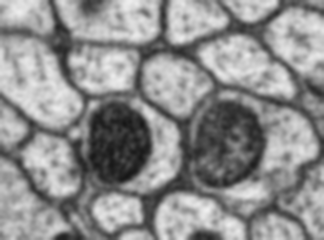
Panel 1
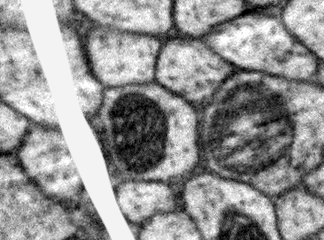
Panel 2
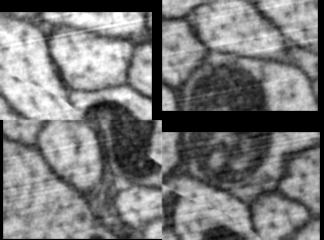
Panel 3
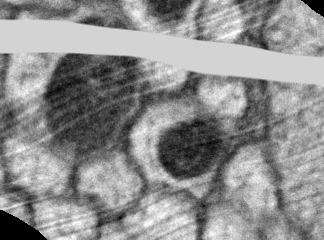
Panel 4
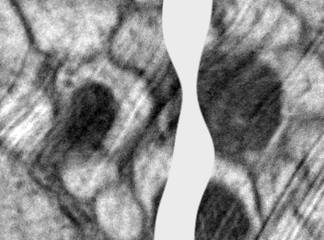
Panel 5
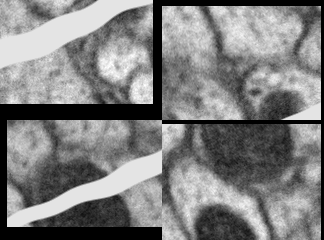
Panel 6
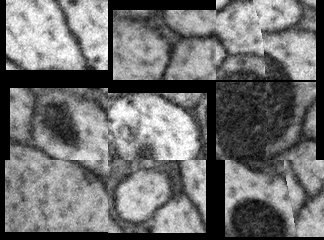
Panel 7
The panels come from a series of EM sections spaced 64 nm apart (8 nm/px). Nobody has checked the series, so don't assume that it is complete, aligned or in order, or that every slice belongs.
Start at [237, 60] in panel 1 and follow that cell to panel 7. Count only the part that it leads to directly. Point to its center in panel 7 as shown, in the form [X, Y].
[247, 27]

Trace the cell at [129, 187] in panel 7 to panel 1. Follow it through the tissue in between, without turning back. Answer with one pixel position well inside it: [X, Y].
[113, 211]

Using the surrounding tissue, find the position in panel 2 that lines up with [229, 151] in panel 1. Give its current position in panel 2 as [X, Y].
[252, 141]

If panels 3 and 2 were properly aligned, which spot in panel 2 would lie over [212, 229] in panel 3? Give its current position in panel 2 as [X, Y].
[224, 205]

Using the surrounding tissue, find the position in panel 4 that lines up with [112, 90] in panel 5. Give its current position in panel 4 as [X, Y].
[156, 157]

